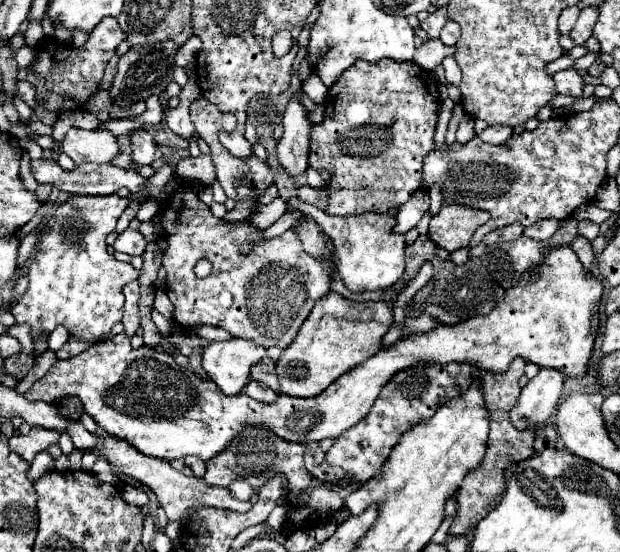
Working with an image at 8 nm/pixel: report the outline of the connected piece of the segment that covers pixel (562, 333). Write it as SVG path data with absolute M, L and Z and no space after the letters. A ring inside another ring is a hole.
M558 245L558 247L548 247L544 251L544 259L540 265L534 269L526 271L522 279L512 285L506 291L506 297L496 309L492 309L490 315L484 317L472 317L460 325L440 325L430 333L422 335L412 335L408 339L396 341L392 347L386 351L378 351L374 357L368 361L360 363L358 367L350 369L342 377L338 377L326 391L322 391L316 397L310 399L296 399L288 395L278 395L274 403L260 403L254 401L252 397L238 393L238 395L224 395L220 387L208 379L200 377L192 369L178 367L174 357L164 351L154 351L148 349L146 345L134 349L130 345L130 337L124 333L118 333L100 345L92 345L80 355L64 361L56 361L48 373L38 379L26 397L30 401L46 401L46 403L56 403L60 397L66 395L78 395L84 403L84 411L94 417L94 421L110 435L120 437L134 445L140 453L146 453L150 457L160 457L166 461L174 461L180 457L196 455L204 461L210 461L212 457L220 455L226 451L226 447L244 431L250 427L266 427L274 435L278 435L284 441L292 443L310 443L310 441L320 441L324 437L338 437L352 425L356 425L372 407L374 399L378 397L380 389L388 379L398 373L400 369L412 367L416 363L450 363L450 361L468 361L476 365L478 369L486 371L504 371L508 369L510 361L520 355L530 363L536 363L538 367L552 367L562 371L564 375L570 377L580 377L584 375L588 367L588 359L592 355L594 347L594 337L598 331L598 305L602 297L602 281L598 281L590 271L586 271L574 253L570 245Z

